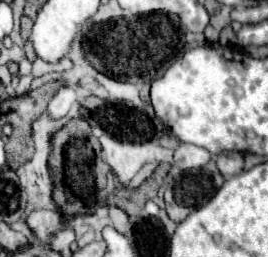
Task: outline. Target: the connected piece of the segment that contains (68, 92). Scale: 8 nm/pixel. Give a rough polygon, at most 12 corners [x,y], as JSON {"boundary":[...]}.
{"boundary":[[61,87],[49,101],[51,117],[67,115],[75,89]]}

